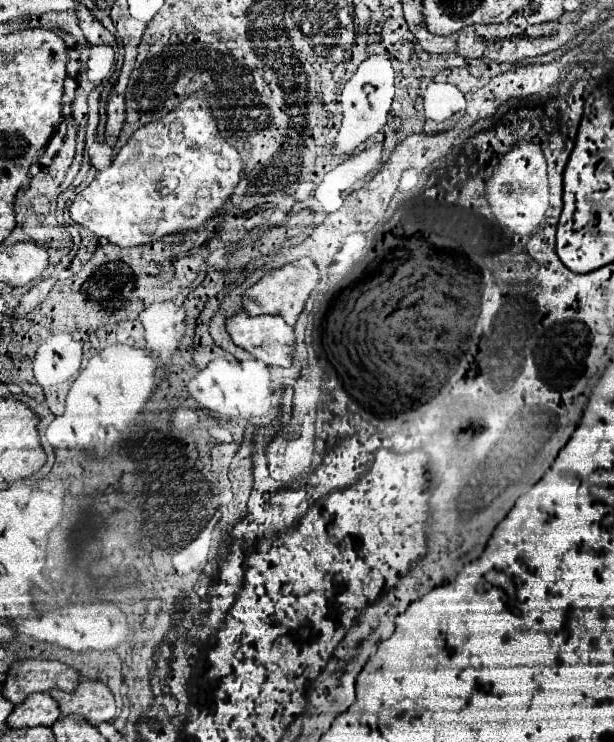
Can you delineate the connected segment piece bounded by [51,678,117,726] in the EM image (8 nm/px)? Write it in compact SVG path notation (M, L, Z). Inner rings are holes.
M83 678L75 692L53 690L51 696L59 702L63 714L81 714L93 726L99 726L117 714L113 694L101 680Z

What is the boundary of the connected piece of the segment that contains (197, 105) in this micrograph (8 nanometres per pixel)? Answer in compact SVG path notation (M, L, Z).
M205 92L189 96L181 106L163 116L159 122L139 128L115 156L113 164L99 172L95 180L71 204L71 218L99 238L107 238L121 248L153 242L175 230L195 228L209 220L226 203L239 182L243 160L217 130L211 110L203 102Z

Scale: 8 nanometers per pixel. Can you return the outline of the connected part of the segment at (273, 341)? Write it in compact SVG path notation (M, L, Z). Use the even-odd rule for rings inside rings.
M245 310L235 312L225 320L227 332L231 340L251 352L255 358L263 360L267 366L291 366L291 354L295 352L295 336L293 328L281 320L281 316L249 316Z

